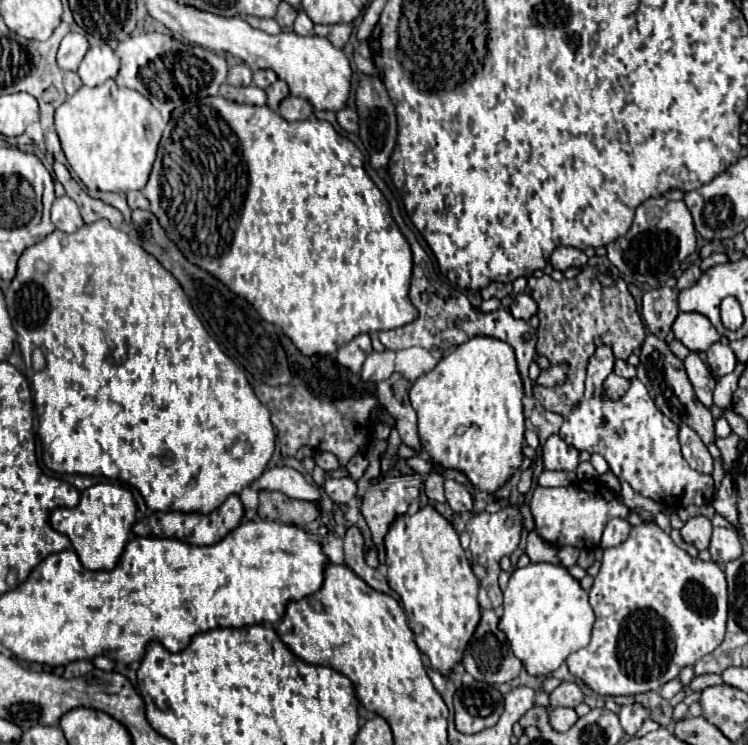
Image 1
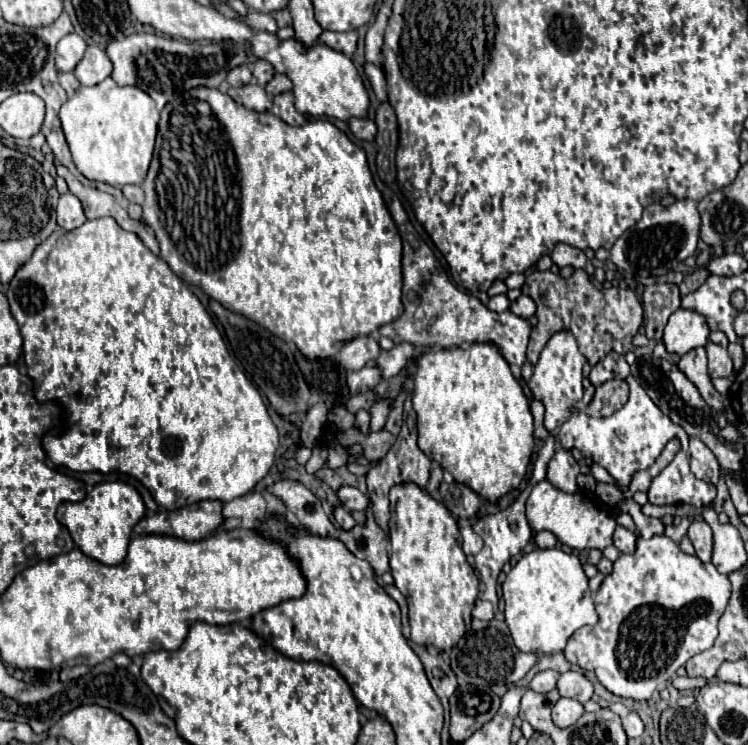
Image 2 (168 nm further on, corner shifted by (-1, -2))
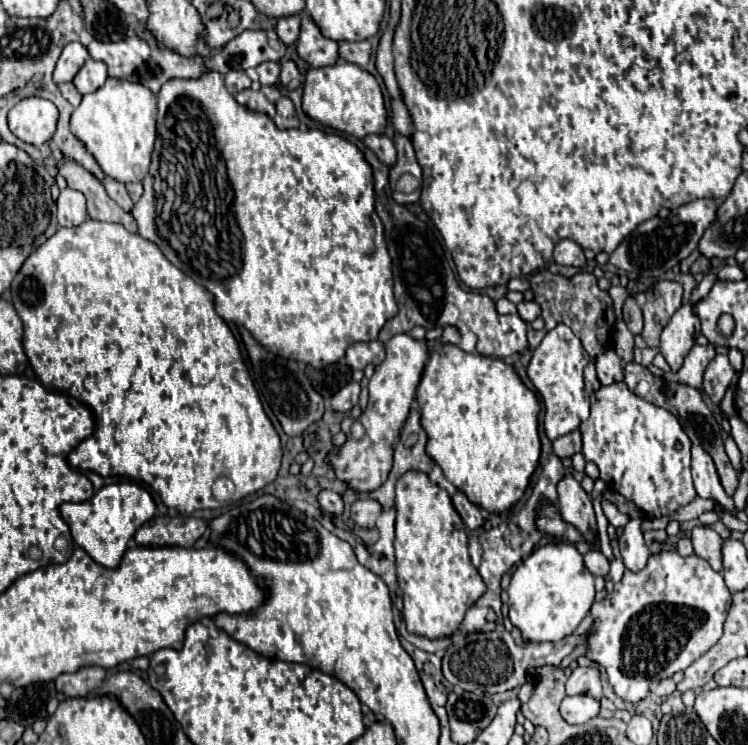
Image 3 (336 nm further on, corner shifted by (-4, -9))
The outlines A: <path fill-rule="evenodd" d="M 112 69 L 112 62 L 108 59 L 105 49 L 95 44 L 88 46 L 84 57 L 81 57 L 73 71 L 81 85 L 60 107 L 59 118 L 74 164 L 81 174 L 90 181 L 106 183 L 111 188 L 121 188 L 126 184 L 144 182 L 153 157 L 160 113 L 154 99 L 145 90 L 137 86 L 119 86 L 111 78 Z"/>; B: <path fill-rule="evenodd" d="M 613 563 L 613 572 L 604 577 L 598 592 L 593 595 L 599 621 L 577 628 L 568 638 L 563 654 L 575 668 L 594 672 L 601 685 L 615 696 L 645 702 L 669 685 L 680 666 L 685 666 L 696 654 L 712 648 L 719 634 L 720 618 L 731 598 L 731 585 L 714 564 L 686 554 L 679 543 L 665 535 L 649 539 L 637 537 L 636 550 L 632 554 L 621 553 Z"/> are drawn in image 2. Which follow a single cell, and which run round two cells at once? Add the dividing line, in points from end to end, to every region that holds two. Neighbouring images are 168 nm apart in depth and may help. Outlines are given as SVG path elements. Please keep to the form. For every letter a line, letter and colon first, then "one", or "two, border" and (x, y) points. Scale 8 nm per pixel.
A: two, border (110, 77), (105, 77), (93, 85), (81, 85)
B: one

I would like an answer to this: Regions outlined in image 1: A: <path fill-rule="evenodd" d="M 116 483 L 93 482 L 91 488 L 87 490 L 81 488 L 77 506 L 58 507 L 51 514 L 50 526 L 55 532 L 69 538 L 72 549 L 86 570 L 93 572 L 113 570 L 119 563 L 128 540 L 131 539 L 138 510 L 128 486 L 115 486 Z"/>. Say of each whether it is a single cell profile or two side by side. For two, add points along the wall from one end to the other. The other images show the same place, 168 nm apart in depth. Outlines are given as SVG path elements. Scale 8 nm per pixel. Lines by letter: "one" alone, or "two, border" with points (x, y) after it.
A: one

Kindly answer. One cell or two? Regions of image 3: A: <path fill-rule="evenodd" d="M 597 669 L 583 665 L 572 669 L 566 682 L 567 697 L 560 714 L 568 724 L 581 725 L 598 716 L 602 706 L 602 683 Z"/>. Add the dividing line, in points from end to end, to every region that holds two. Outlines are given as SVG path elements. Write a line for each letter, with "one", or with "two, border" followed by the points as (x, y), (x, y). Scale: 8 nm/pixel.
A: two, border (567, 696), (587, 694), (601, 701)

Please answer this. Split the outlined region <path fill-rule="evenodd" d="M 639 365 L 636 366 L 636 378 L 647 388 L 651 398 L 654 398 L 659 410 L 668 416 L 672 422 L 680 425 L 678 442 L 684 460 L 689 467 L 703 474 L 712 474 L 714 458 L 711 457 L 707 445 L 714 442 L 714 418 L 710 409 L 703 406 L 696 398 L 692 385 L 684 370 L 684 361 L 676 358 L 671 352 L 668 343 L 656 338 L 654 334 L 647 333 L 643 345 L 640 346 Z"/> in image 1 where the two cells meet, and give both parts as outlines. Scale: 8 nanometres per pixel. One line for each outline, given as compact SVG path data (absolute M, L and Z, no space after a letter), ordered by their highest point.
M647 333L643 345L640 346L639 365L636 366L636 378L647 388L651 398L654 398L659 410L668 416L677 425L687 424L700 436L705 445L714 442L714 418L710 409L703 406L696 398L692 385L684 370L684 361L676 358L671 352L668 343L663 339L656 338L654 334Z
M687 424L680 425L678 442L683 458L689 467L703 474L712 474L714 458L711 457L707 445L704 444L693 428Z

